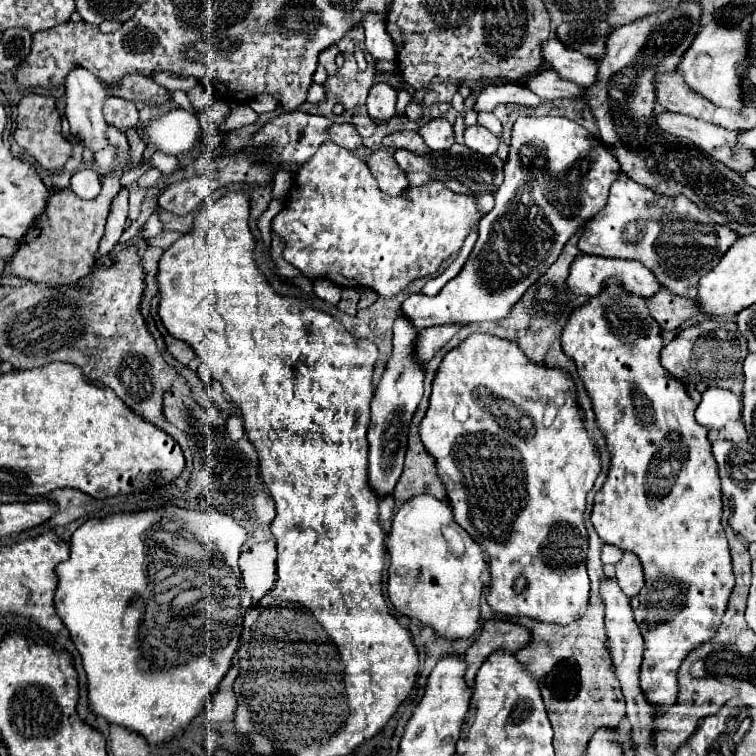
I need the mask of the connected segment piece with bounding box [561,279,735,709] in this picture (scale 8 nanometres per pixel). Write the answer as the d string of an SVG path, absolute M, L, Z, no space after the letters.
M609 279L597 299L589 299L571 311L561 331L561 347L577 365L577 373L593 401L597 425L611 453L611 469L595 495L591 523L603 543L635 553L643 565L645 587L639 593L639 607L635 609L635 621L645 641L641 687L655 709L669 709L677 699L677 669L681 661L691 649L717 633L735 585L729 545L721 525L721 479L707 439L709 429L695 421L697 403L689 397L685 385L677 383L659 363L659 351L663 347L661 327L649 315L645 299L621 291L617 279Z

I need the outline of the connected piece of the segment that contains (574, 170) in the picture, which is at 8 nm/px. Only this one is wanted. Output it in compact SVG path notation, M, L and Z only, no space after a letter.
M521 115L515 125L513 125L513 137L511 137L511 151L509 151L509 159L505 161L505 179L503 179L503 185L497 189L495 193L495 207L479 221L479 239L469 255L469 259L465 261L463 269L459 271L457 277L453 277L441 291L439 295L435 297L427 297L427 295L413 295L411 299L415 299L417 303L405 303L401 305L401 311L403 315L409 319L409 323L413 323L413 327L417 329L427 329L427 327L437 327L437 325L467 325L467 323L473 323L473 321L497 321L497 319L503 319L505 315L509 315L511 307L523 297L523 293L557 261L563 245L569 241L569 237L579 229L581 223L589 221L593 215L597 215L597 211L601 211L605 207L605 201L607 201L607 195L609 195L609 187L611 183L617 179L617 175L621 173L621 167L619 167L619 161L617 157L613 155L611 147L607 147L605 143L597 141L587 129L583 129L581 125L577 125L575 121L571 119L565 119L565 117L525 117Z

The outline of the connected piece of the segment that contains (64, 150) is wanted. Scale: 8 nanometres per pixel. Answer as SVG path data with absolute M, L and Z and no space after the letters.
M25 93L17 107L17 129L15 129L15 141L27 149L37 163L47 171L59 171L63 169L65 161L71 157L71 143L61 137L61 119L55 109L55 103L51 97Z

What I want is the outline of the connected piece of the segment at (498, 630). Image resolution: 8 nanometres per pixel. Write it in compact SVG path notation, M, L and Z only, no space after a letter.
M487 619L481 635L473 641L473 645L465 653L467 673L465 681L469 687L475 685L475 675L483 661L497 649L505 649L517 653L521 647L527 647L531 641L531 631L519 623L503 621L503 619Z

